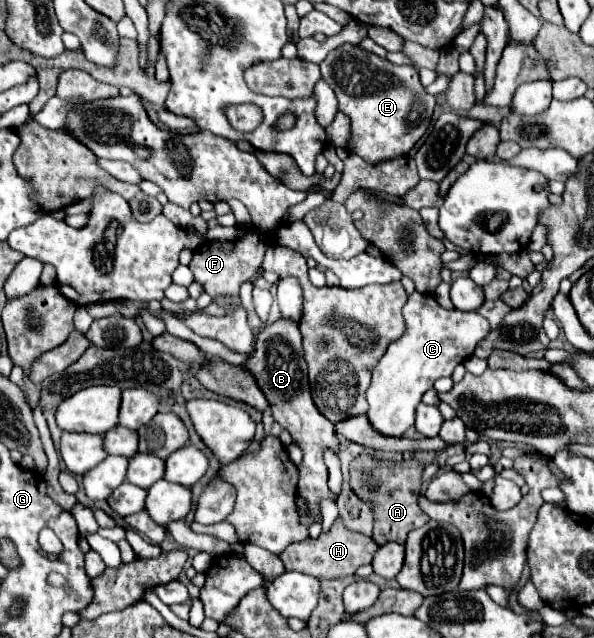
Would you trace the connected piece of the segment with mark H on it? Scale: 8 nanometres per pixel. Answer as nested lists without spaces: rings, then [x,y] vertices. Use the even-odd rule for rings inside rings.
[[[336,518],[332,528],[328,532],[322,532],[318,538],[306,538],[304,542],[294,542],[290,544],[282,554],[280,560],[284,562],[286,570],[296,570],[302,574],[312,574],[316,578],[342,578],[342,576],[352,576],[358,566],[370,564],[378,546],[370,536],[364,536],[360,532],[352,532],[344,526],[342,518]]]

